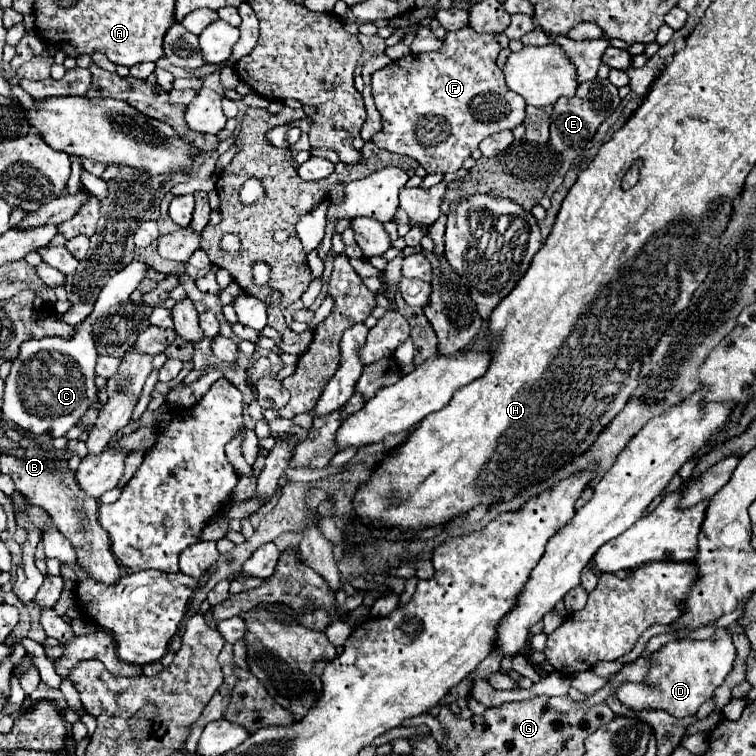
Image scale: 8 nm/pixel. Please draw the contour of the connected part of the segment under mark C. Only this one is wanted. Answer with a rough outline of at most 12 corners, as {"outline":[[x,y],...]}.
{"outline":[[146,264],[102,288],[70,340],[22,344],[2,414],[64,436],[98,400],[92,324],[126,302]]}

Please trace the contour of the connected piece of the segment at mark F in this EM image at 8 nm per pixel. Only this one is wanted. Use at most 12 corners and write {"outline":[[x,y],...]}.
{"outline":[[496,34],[372,72],[372,142],[456,172],[526,102]]}

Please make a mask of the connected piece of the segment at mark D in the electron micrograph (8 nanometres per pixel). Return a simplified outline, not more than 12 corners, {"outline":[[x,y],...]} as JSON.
{"outline":[[728,630],[672,640],[622,704],[706,718],[733,669]]}

